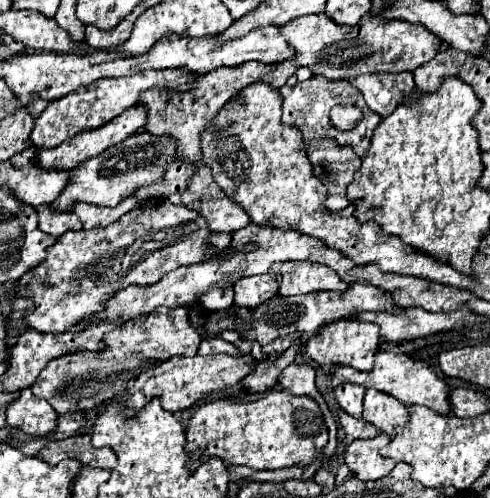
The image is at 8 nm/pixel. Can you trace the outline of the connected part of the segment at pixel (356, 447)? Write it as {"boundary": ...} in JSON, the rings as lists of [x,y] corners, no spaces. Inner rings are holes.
{"boundary":[[[378,432],[376,438],[360,438],[352,442],[346,450],[348,468],[364,482],[384,478],[396,466],[396,460],[380,454],[380,446],[386,446],[388,442],[390,436],[384,432]]]}

